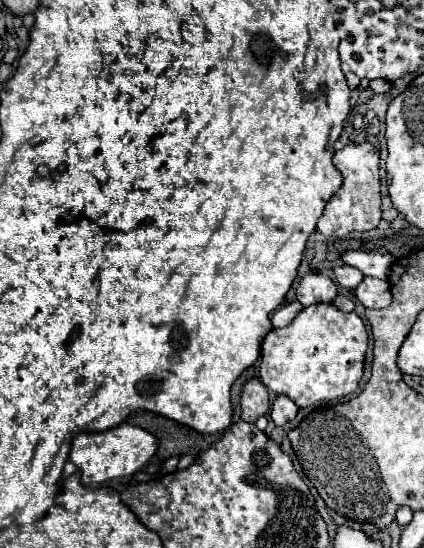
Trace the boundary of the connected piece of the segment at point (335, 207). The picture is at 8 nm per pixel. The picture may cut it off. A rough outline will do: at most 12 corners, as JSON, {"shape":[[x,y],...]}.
{"shape":[[347,144],[333,156],[343,186],[317,230],[367,232],[381,220],[379,150]]}

